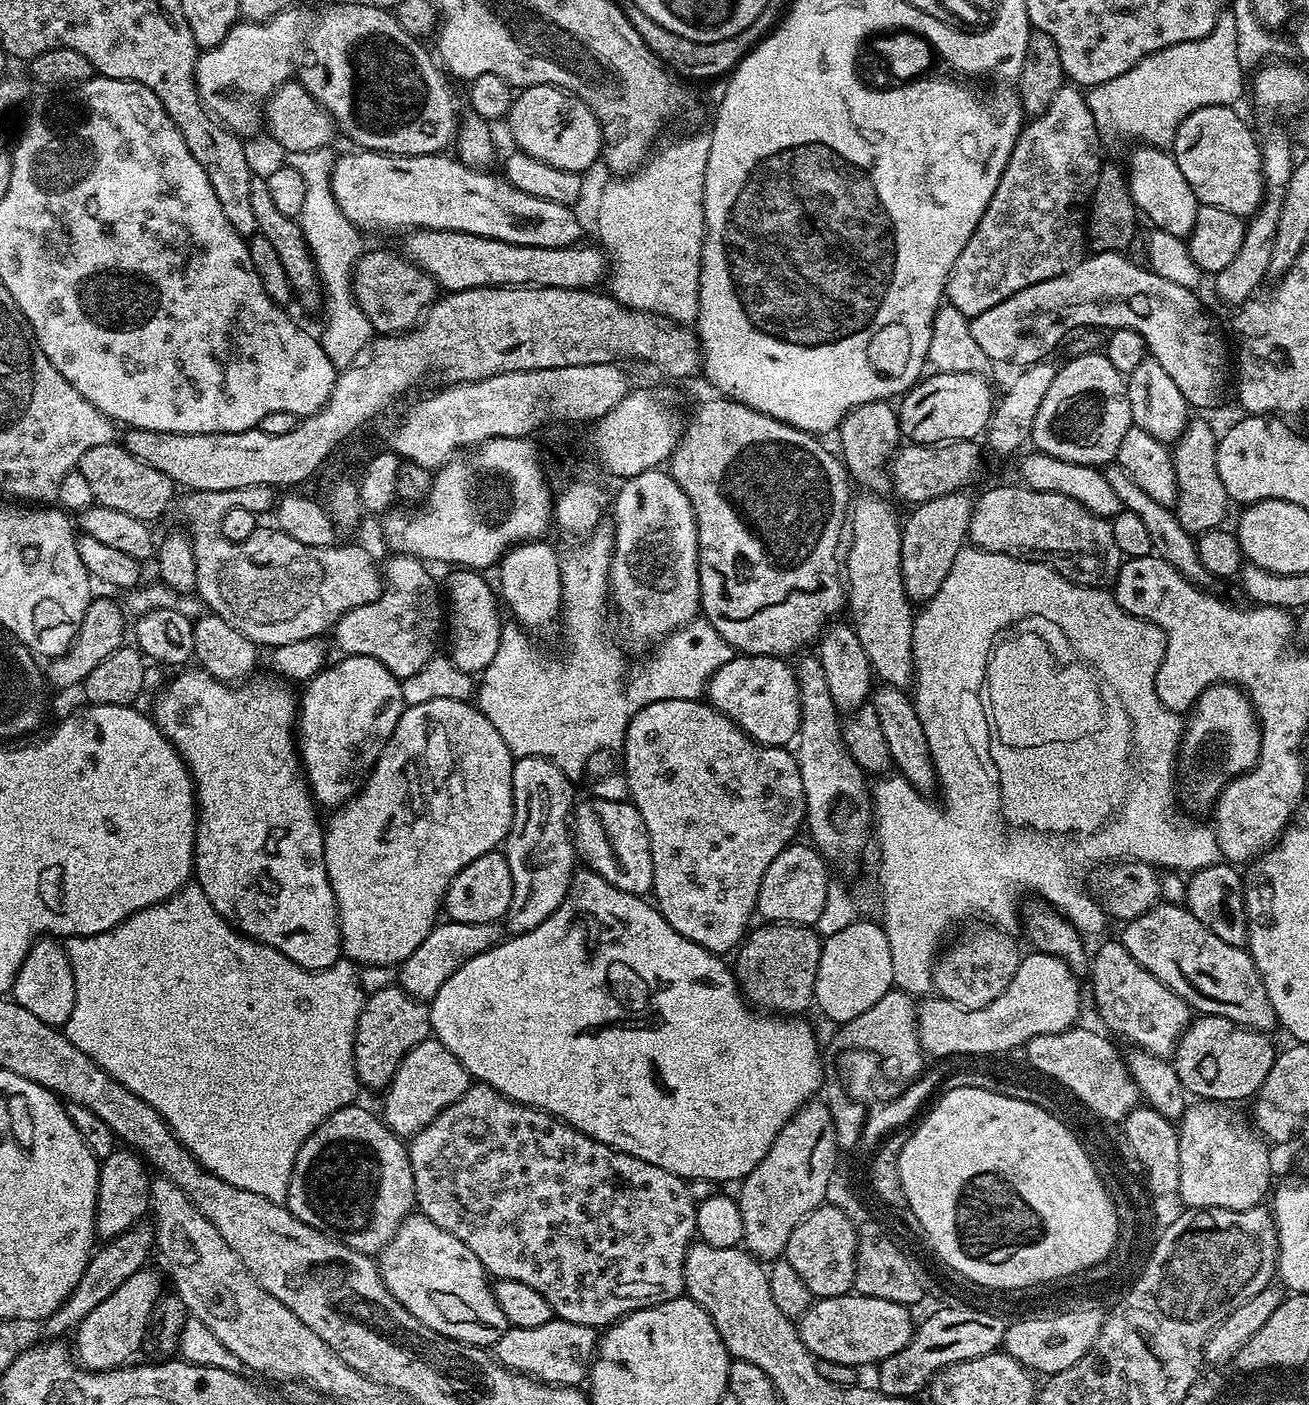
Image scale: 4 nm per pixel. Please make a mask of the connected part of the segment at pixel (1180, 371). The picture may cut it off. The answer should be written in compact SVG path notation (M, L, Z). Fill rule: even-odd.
M1118 252L1085 255L1084 260L1074 266L1074 270L1066 270L1066 274L1058 274L1058 278L1026 286L1026 290L1018 290L1018 294L998 302L998 306L982 310L982 314L968 321L974 342L978 342L986 358L997 365L1027 366L1047 361L1051 357L1048 355L1063 342L1064 335L1075 328L1129 328L1142 336L1147 355L1156 360L1158 366L1166 370L1166 374L1170 374L1178 390L1182 390L1182 398L1186 398L1193 409L1218 407L1228 390L1230 392L1230 352L1228 356L1228 344L1219 326L1212 321L1211 314L1204 309L1203 302L1196 297L1197 293L1193 289L1169 282L1150 267L1135 264L1126 257Z

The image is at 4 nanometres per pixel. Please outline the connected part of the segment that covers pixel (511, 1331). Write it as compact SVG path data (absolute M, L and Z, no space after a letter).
M554 1318L542 1326L510 1326L502 1334L502 1338L498 1338L498 1342L491 1345L490 1352L498 1363L509 1368L511 1372L520 1372L534 1380L541 1380L544 1384L574 1388L587 1381L597 1343L597 1329Z

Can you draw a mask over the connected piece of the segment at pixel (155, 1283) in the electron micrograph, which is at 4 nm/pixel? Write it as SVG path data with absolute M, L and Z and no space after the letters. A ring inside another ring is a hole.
M145 1270L130 1274L130 1278L126 1278L126 1282L122 1282L114 1294L110 1294L110 1298L94 1306L94 1310L90 1310L90 1314L86 1314L84 1321L74 1329L74 1356L79 1367L87 1368L89 1372L105 1372L127 1365L133 1359L131 1356L144 1347L148 1319L161 1295L158 1273Z

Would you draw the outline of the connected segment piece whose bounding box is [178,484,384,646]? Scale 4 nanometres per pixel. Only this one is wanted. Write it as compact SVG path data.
M263 484L242 490L189 491L178 500L181 514L188 519L186 531L192 537L196 555L196 592L207 607L212 607L211 615L226 618L234 630L246 634L258 646L323 637L323 632L327 628L329 631L350 609L374 602L384 591L378 560L376 564L364 548L352 544L345 548L302 546L302 542L294 542L285 532L264 526L237 544L222 534L222 518L232 508L263 514L277 499L277 493Z

